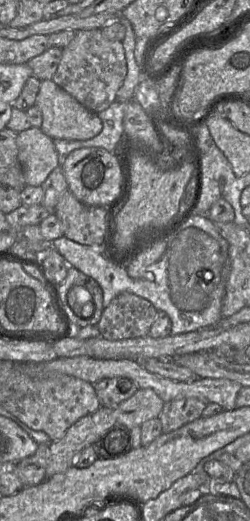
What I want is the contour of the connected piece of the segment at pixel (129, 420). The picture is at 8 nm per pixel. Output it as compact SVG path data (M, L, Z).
M150 388L138 389L133 396L122 402L116 412L116 421L112 425L132 429L145 421L158 418L164 401Z

